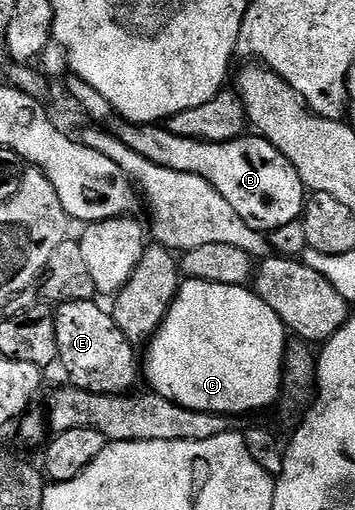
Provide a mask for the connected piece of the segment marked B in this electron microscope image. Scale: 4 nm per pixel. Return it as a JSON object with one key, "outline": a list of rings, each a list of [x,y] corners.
{"outline":[[[121,119],[116,123],[112,127],[113,135],[126,147],[152,159],[154,165],[208,179],[208,183],[228,199],[228,207],[253,229],[282,229],[301,218],[308,190],[300,175],[296,175],[296,167],[292,167],[292,163],[263,137],[243,135],[235,141],[197,141],[172,135],[169,128],[161,124],[134,125]]]}

